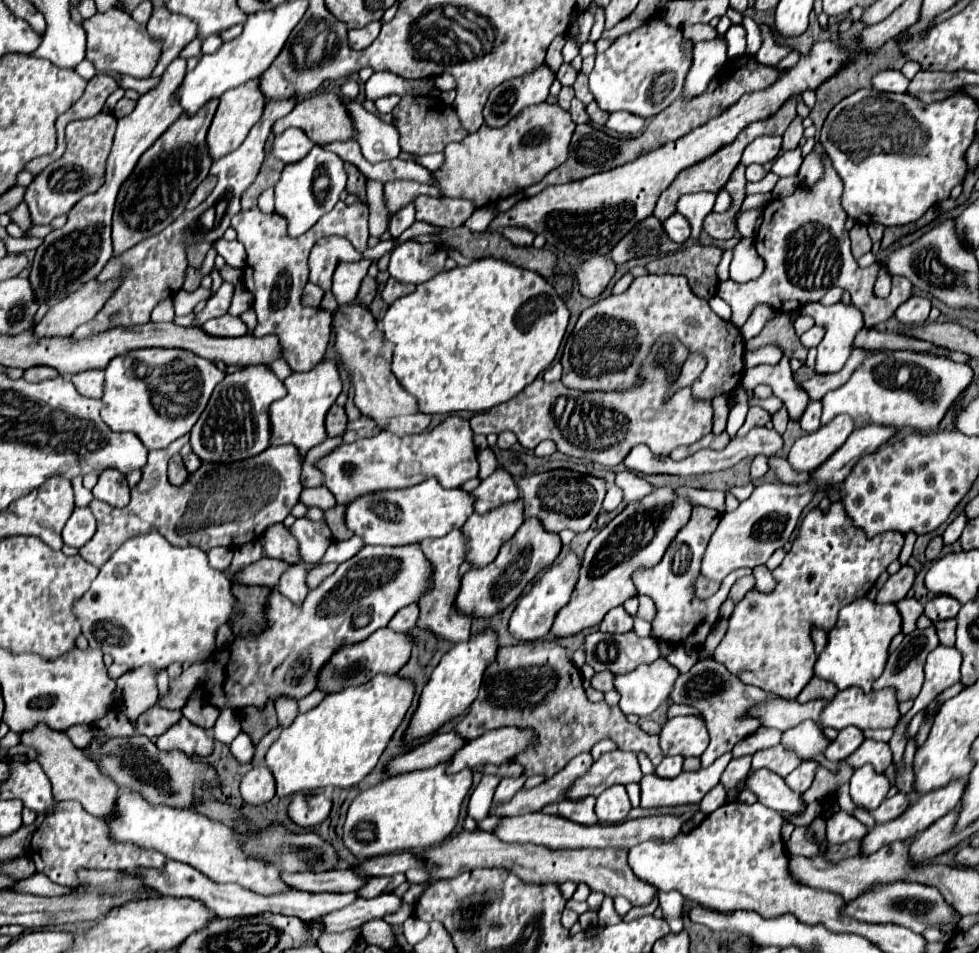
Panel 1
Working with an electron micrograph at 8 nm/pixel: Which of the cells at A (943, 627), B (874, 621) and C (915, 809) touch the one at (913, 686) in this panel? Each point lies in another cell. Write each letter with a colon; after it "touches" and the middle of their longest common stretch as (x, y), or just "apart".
A: touches (936, 634)
B: touches (880, 673)
C: apart

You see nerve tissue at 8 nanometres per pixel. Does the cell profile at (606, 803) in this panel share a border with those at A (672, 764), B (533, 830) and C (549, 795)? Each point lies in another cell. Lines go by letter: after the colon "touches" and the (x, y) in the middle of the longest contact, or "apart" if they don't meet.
A: apart
B: touches (612, 823)
C: apart

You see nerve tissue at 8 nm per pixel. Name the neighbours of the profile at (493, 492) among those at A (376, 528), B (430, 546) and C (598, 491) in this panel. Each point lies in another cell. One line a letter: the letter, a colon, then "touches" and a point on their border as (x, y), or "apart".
A: touches (473, 501)
B: apart
C: touches (518, 489)

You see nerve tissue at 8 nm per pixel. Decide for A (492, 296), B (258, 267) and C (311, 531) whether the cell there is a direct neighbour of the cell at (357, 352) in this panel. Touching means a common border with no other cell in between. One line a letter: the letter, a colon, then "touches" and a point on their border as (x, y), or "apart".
A: touches (396, 377)
B: touches (331, 323)
C: apart

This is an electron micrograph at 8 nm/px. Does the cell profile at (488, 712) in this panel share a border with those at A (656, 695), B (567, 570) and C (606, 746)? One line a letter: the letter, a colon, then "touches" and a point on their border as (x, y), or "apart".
A: touches (621, 710)
B: touches (525, 641)
C: touches (604, 739)

